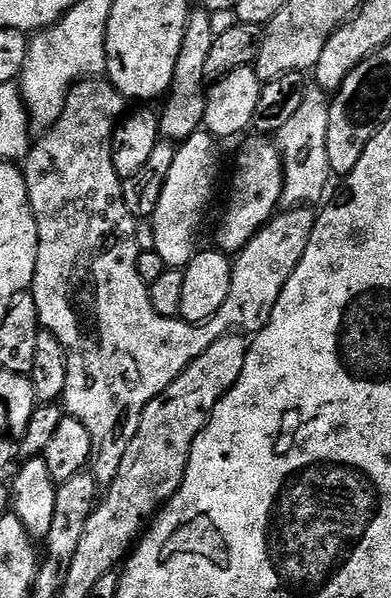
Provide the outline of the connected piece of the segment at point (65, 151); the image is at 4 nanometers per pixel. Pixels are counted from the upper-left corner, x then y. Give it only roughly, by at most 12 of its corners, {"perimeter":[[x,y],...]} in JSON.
{"perimeter":[[75,82],[24,161],[41,329],[102,488],[144,408],[268,324],[308,248],[275,213],[206,322],[152,308],[112,164],[127,99]]}

